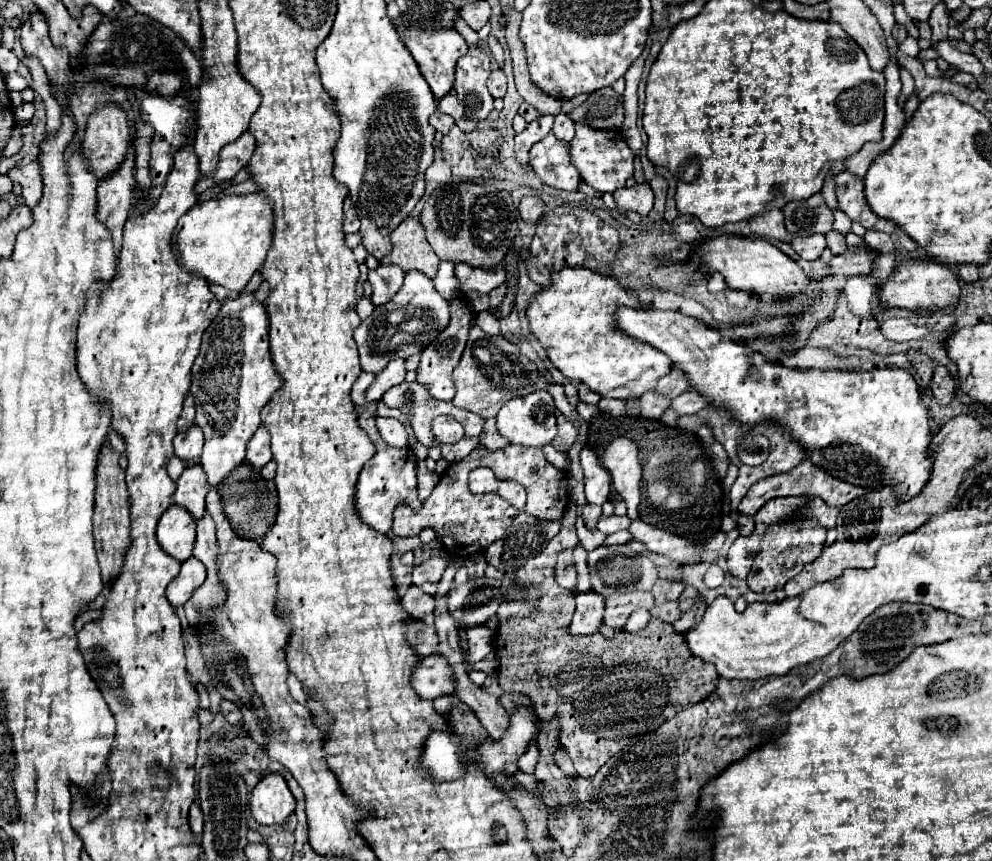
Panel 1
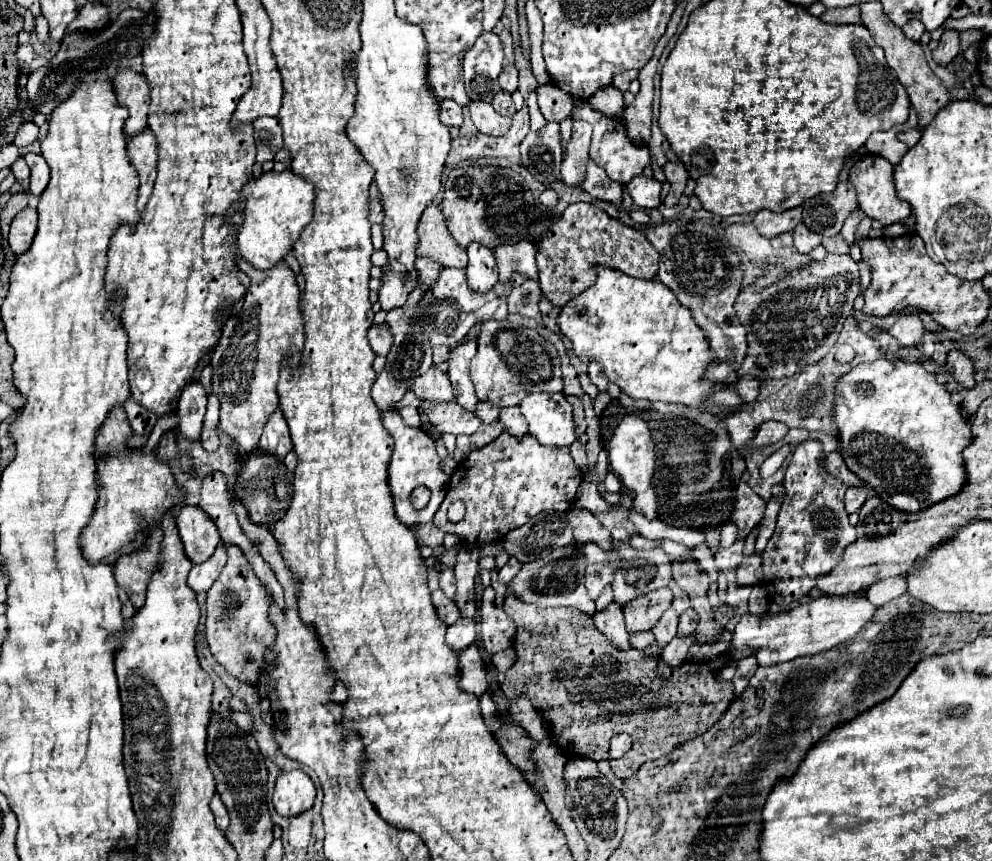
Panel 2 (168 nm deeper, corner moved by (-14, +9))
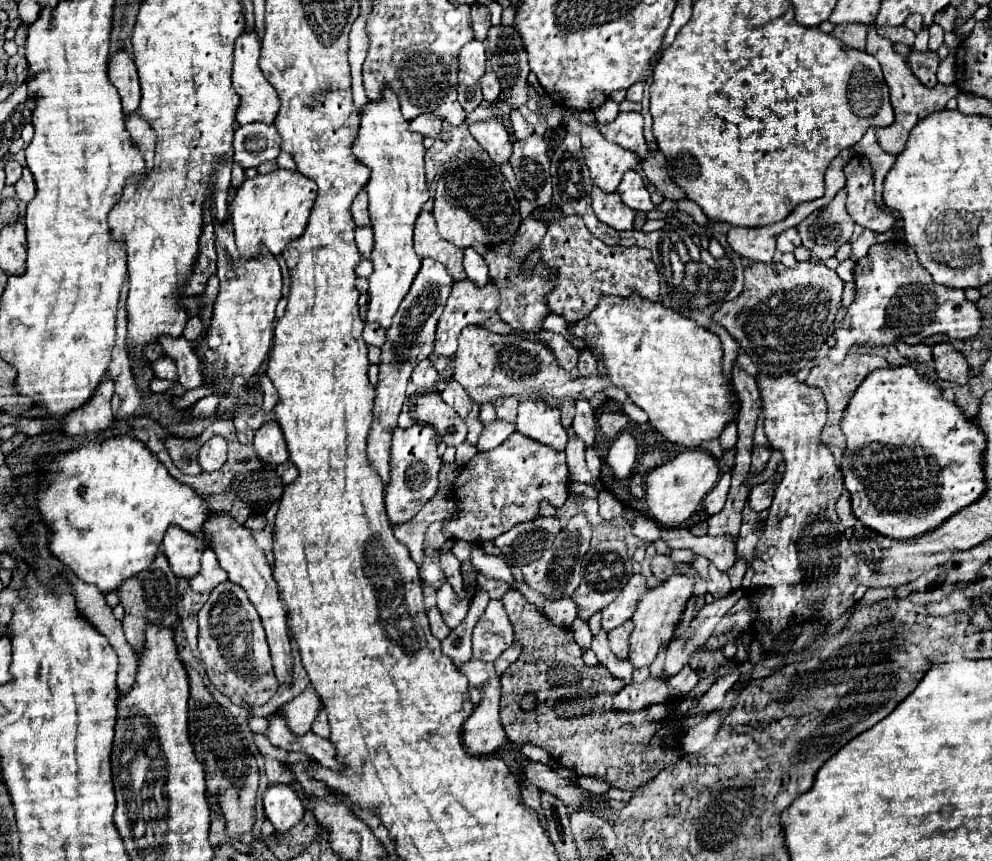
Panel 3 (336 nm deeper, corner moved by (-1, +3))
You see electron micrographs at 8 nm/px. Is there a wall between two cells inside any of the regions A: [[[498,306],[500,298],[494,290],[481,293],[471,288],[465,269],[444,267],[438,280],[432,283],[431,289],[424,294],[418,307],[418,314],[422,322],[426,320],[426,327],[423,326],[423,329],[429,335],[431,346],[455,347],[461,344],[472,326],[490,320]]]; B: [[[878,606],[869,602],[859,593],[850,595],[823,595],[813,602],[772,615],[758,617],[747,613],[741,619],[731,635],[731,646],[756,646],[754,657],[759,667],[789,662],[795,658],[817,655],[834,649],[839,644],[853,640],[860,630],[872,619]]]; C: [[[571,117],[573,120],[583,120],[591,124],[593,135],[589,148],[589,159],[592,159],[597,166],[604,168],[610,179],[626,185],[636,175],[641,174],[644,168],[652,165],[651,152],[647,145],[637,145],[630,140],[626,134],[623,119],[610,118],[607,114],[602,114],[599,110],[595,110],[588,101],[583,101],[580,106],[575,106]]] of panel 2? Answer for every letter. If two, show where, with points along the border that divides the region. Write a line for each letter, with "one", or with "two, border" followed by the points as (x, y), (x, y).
A: one
B: one
C: one

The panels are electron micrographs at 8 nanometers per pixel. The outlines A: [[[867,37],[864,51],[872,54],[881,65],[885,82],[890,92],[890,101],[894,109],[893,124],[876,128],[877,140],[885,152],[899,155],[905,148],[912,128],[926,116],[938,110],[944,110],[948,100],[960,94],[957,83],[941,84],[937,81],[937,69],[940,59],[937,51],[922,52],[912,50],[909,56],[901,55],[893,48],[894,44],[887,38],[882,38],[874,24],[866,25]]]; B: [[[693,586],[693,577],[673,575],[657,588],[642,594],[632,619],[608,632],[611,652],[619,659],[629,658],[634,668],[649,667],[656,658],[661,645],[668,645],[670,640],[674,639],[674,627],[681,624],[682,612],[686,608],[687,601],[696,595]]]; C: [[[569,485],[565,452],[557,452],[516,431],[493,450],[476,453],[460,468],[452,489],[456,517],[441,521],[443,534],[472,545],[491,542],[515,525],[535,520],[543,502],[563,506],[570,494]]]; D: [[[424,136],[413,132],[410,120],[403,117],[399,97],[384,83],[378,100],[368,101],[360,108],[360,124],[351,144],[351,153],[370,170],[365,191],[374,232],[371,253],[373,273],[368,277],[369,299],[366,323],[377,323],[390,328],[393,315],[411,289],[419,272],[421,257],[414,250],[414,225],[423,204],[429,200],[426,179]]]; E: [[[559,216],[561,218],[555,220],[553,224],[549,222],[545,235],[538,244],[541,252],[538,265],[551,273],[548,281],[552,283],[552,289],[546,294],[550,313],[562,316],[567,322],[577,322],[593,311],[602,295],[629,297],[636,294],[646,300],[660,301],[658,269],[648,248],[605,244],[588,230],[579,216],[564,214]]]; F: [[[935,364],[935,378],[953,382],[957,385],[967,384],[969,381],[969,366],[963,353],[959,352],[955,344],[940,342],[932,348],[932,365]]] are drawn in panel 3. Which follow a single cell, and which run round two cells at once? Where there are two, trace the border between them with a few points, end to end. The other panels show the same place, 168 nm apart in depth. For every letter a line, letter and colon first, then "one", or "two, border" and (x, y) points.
A: two, border (906, 58), (912, 73), (921, 82), (929, 87), (938, 82)
B: two, border (632, 619), (633, 629), (628, 637), (628, 657)
C: one
D: one
E: one
F: one

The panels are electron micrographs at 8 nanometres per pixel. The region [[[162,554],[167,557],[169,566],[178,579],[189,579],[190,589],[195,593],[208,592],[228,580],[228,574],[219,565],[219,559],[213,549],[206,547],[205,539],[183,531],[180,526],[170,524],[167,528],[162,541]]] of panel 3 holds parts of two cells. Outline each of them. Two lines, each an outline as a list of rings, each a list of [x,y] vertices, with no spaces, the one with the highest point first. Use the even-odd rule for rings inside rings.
[[[173,524],[167,528],[162,541],[162,554],[167,557],[169,566],[178,579],[191,579],[198,574],[205,550],[205,539]]]
[[[206,547],[206,550],[203,551],[198,574],[188,580],[191,591],[195,593],[208,592],[227,580],[228,574],[219,565],[217,555],[212,548]]]

